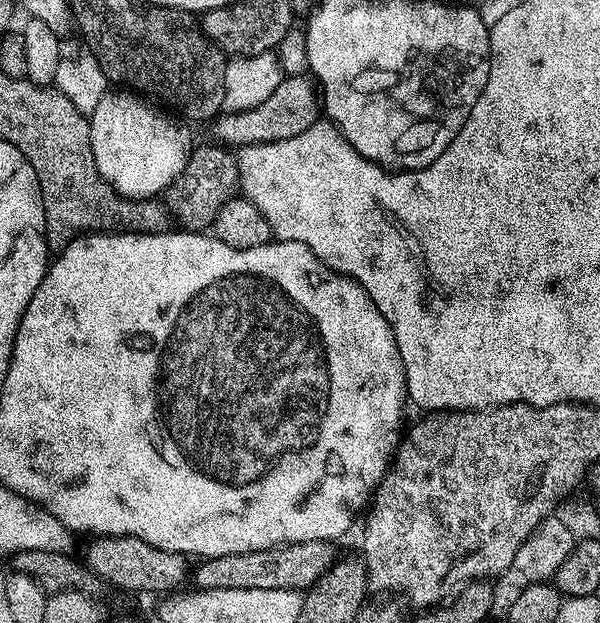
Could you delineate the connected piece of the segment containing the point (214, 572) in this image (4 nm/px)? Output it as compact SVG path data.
M313 540L312 542L300 542L299 544L283 544L277 548L265 548L264 550L252 550L244 554L228 554L227 556L212 556L201 561L198 569L193 569L192 584L195 589L203 593L212 593L217 588L259 588L260 590L293 589L308 590L328 569L336 563L334 556L335 545L329 540Z

